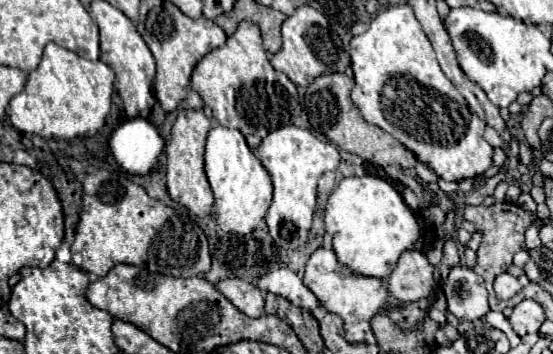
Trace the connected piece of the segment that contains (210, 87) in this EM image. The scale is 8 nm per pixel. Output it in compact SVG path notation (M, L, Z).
M248 21L238 25L238 31L228 37L224 47L212 49L200 59L198 69L192 73L192 89L212 109L220 125L234 127L246 137L252 151L256 151L272 129L280 127L282 115L286 115L286 123L292 123L292 117L300 113L296 85L270 65L268 53L262 47L260 29Z

